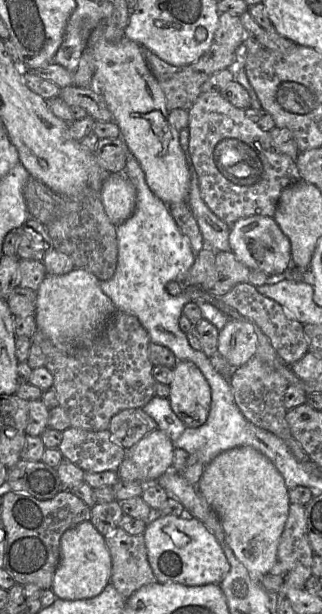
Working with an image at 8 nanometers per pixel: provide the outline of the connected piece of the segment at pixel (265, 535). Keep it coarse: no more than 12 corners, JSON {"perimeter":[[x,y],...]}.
{"perimeter":[[243,446],[197,486],[226,543],[261,583],[291,505],[283,476]]}

